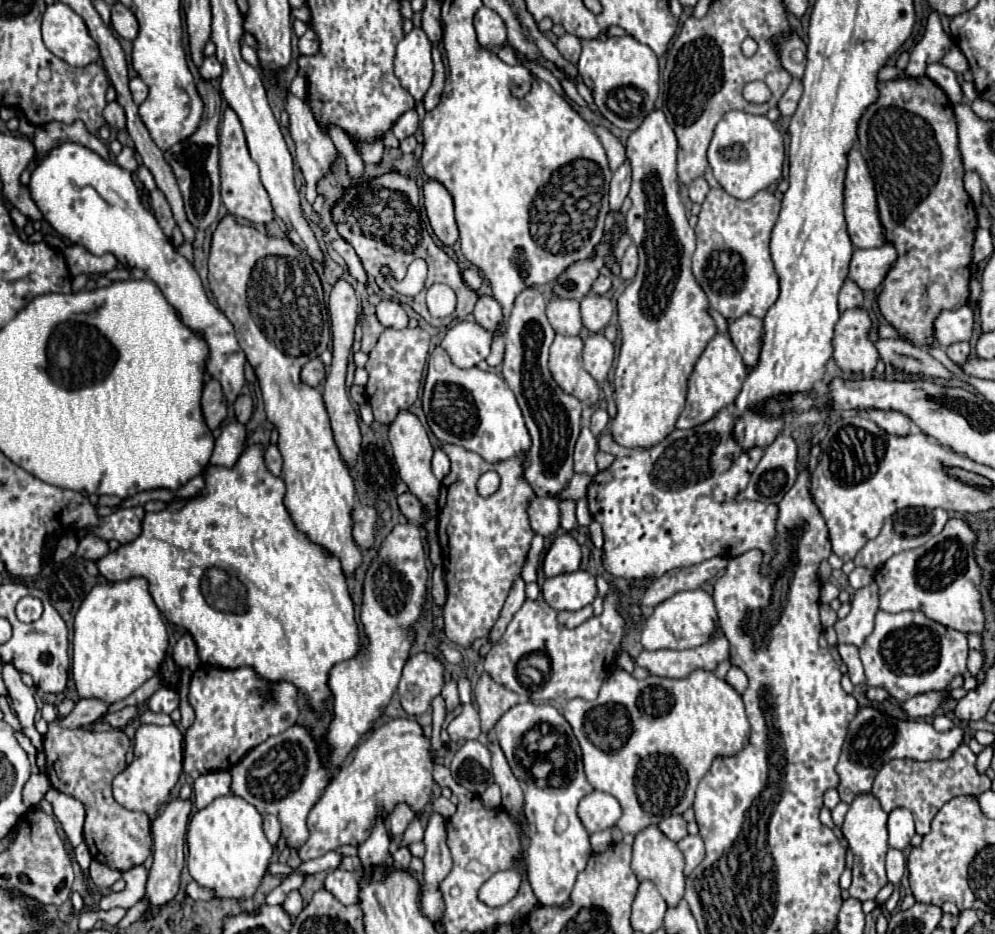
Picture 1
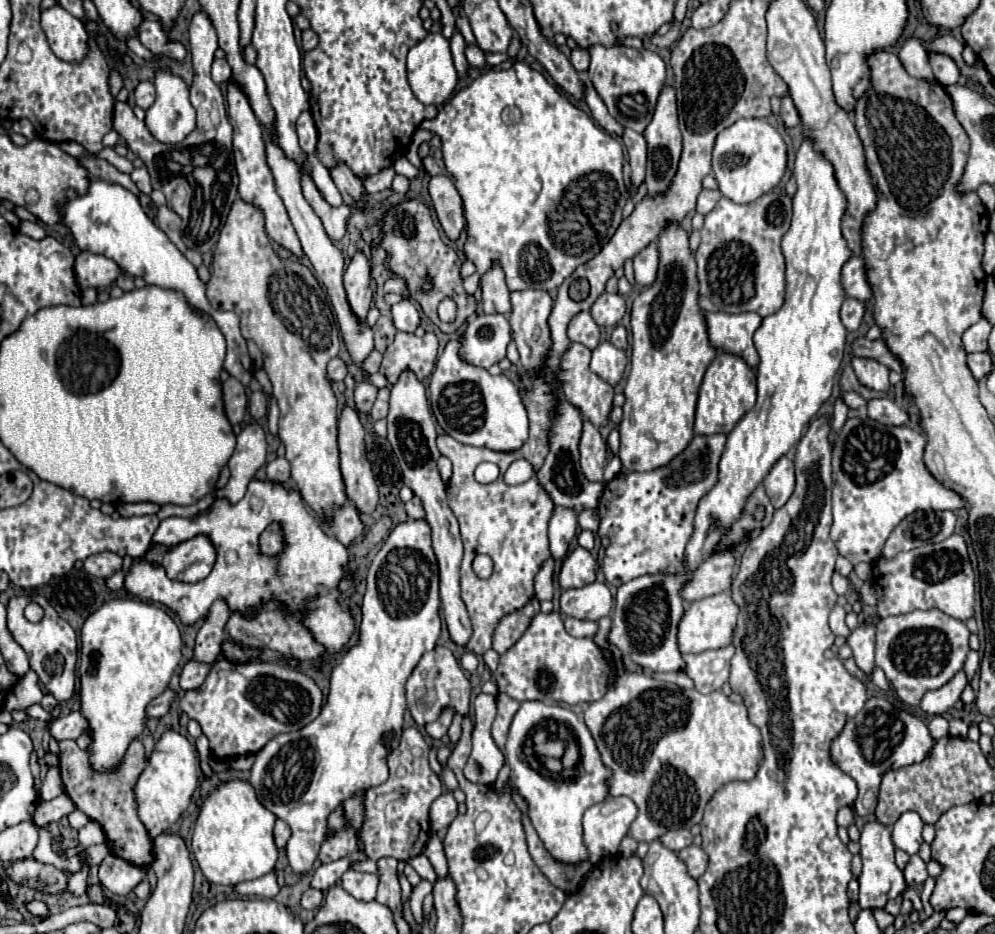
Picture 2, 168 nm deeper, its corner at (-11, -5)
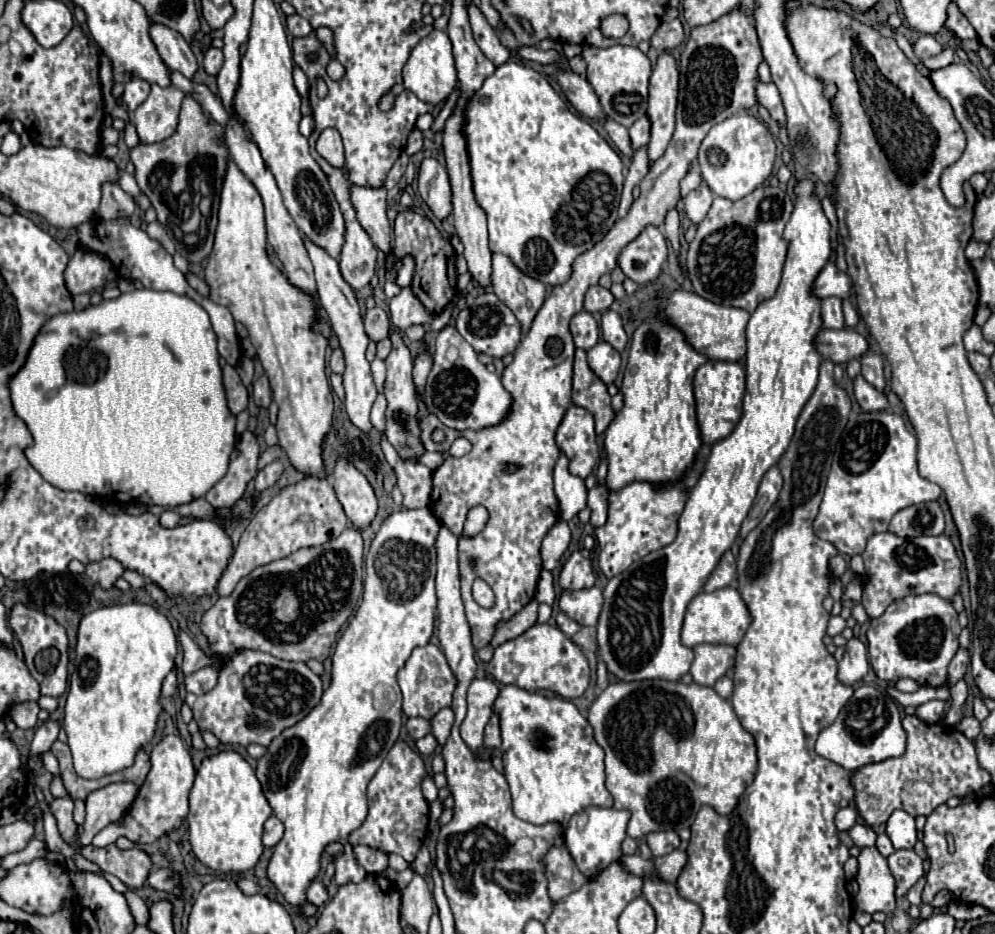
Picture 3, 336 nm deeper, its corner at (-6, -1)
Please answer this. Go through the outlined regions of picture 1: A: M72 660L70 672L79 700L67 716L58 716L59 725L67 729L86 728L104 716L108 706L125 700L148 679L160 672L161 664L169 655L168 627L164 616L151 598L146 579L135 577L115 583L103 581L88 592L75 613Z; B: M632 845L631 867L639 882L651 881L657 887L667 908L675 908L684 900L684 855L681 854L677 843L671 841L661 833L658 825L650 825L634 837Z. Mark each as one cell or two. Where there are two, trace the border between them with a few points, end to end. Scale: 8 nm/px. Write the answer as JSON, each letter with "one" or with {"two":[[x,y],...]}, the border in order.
{"A":{"two":[[79,698],[97,698],[108,705]]},"B":"one"}

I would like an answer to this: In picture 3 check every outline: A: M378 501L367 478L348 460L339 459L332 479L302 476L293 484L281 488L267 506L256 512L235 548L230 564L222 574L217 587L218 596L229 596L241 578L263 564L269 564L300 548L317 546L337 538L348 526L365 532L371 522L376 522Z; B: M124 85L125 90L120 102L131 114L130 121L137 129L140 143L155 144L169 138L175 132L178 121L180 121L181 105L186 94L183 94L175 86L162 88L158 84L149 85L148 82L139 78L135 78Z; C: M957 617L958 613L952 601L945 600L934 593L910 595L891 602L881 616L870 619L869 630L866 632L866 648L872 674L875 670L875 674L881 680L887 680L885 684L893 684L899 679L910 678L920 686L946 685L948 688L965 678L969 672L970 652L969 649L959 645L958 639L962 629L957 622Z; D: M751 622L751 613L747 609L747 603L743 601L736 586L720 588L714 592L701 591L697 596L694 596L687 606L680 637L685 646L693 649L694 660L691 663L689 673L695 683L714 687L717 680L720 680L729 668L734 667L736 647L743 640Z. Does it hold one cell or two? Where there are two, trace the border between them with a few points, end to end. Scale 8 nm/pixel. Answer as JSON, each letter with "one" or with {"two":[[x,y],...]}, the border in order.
{"A":{"two":[[331,480],[334,494],[346,515],[349,525]]},"B":{"two":[[151,85],[147,97],[131,114]]},"C":{"two":[[959,646],[948,665],[946,684]]},"D":{"two":[[735,647],[704,642],[692,648]]}}

